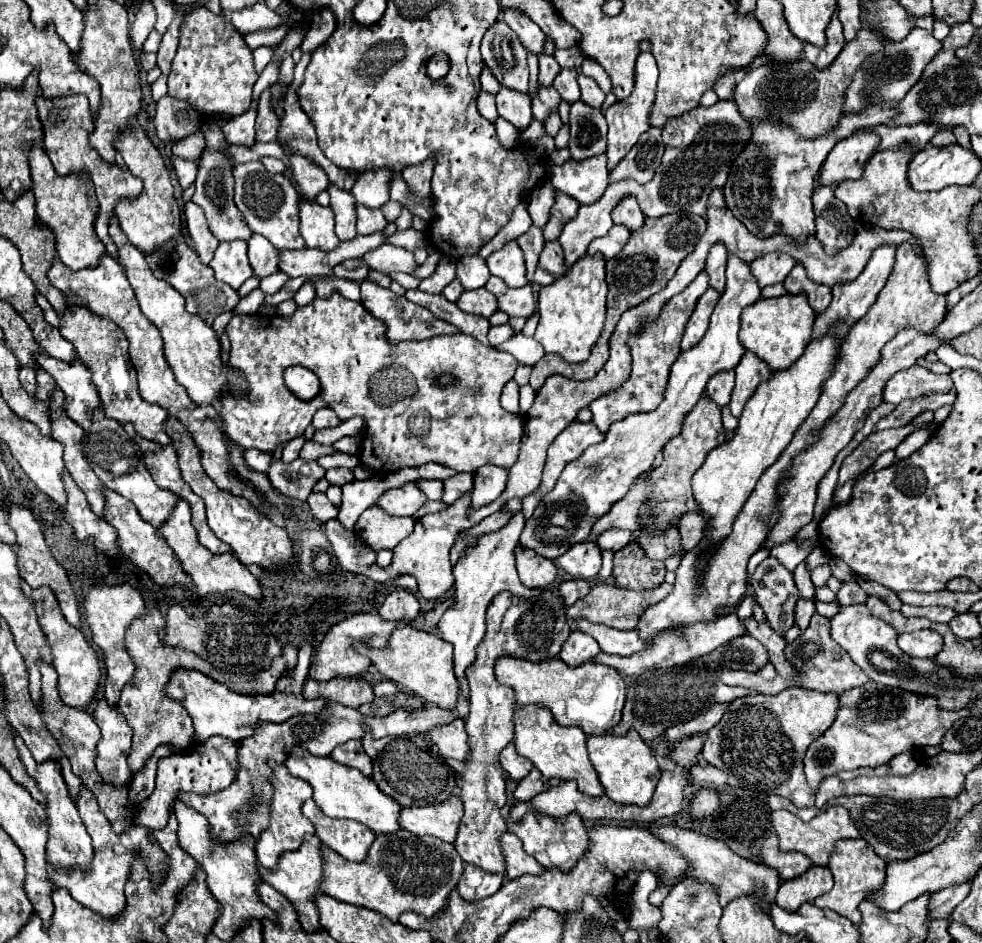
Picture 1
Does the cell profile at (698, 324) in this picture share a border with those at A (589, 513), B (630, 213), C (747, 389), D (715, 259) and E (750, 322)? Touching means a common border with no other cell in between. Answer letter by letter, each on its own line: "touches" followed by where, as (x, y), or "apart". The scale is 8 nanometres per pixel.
A: touches (707, 328)
B: apart
C: apart
D: touches (714, 289)
E: apart

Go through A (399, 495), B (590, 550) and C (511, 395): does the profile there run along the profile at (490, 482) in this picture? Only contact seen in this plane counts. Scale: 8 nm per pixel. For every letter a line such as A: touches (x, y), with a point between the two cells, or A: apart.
A: apart
B: apart
C: apart

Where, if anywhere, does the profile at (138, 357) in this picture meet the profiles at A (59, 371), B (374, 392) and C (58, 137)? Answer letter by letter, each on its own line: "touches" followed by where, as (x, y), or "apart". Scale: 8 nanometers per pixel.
A: apart
B: touches (221, 427)
C: touches (111, 256)

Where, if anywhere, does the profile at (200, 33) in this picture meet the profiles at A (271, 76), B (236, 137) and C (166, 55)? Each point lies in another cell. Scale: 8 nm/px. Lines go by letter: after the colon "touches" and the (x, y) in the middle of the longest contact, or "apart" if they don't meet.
A: touches (252, 89)
B: touches (242, 113)
C: touches (177, 46)

